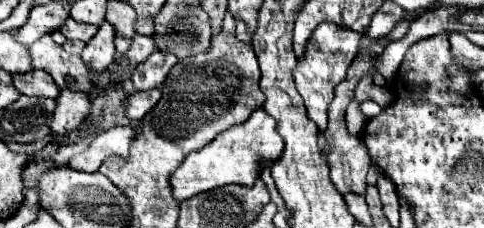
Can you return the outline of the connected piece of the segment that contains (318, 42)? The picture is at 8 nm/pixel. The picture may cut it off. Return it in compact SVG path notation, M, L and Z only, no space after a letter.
M323 21L311 35L311 39L307 41L303 59L299 59L295 71L293 71L293 79L297 83L297 91L301 93L305 107L307 107L307 115L311 121L317 123L319 131L323 131L327 127L327 107L333 99L333 89L345 79L347 75L347 67L353 63L355 53L357 53L357 43L361 39L361 33L355 33L347 27L339 27L337 23L327 23Z

